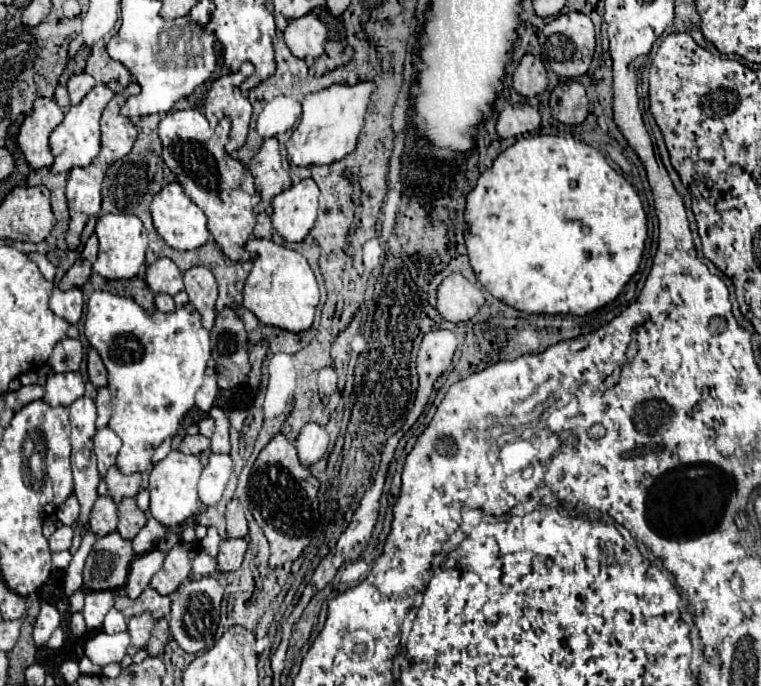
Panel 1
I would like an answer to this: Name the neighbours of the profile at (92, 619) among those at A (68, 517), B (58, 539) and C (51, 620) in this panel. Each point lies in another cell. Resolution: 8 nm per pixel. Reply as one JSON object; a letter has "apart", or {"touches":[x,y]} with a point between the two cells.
{"A":"apart","B":"apart","C":"apart"}

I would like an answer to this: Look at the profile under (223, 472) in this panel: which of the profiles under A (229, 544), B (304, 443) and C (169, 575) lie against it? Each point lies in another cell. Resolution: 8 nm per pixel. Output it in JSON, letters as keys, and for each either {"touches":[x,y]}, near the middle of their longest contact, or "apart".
{"A":"apart","B":"apart","C":"apart"}

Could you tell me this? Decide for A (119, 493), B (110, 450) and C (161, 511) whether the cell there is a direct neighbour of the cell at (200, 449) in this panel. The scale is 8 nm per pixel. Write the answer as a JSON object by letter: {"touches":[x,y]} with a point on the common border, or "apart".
{"A":"apart","B":"apart","C":{"touches":[194,455]}}

